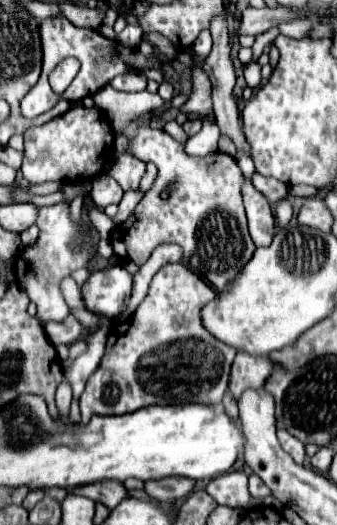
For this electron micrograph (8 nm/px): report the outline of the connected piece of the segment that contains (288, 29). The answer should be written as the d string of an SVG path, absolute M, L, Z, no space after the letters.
M294 20L294 22L286 22L286 24L280 24L280 26L278 26L280 34L290 36L290 38L308 36L310 28L312 28L312 24L310 24L310 22L304 22L304 20Z

